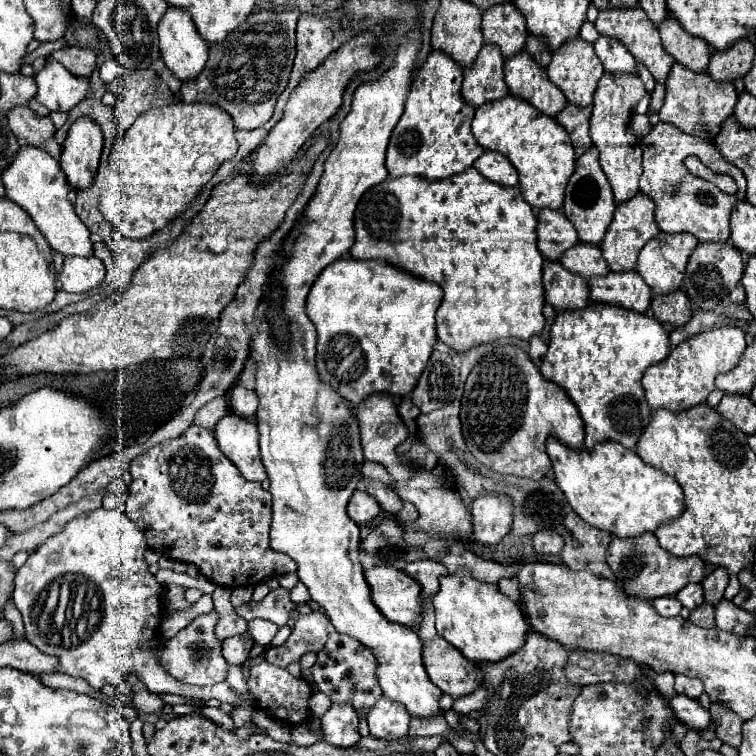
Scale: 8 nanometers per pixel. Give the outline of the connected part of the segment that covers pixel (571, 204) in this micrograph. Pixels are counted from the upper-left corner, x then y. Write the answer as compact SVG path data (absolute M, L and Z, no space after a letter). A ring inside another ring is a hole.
M592 146L592 148L588 148L588 152L584 152L580 158L576 158L576 172L572 174L572 178L566 186L566 198L564 198L562 212L578 230L578 238L582 242L600 244L606 234L608 224L612 222L614 208L616 208L616 204L614 204L612 188L606 180L606 174L602 172L602 168L598 164L598 150Z

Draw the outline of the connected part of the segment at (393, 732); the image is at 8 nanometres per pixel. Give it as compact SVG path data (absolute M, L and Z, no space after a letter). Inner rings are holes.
M380 696L372 712L368 712L366 720L370 726L370 734L376 738L396 740L408 734L408 722L410 722L408 712L404 712L402 704L396 704L386 696Z

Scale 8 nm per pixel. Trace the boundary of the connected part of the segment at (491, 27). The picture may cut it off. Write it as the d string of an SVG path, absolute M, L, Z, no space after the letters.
M504 2L482 12L482 34L484 42L492 42L504 56L512 56L524 48L528 30L518 8L512 2Z

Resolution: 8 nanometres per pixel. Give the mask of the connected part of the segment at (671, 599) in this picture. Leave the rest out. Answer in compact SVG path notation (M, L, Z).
M666 596L666 598L656 598L652 600L652 606L660 616L678 616L682 610L682 604L678 602L676 596Z

